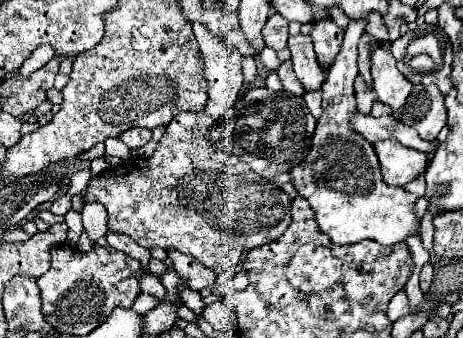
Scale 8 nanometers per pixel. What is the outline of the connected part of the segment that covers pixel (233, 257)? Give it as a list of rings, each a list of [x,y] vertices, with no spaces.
[[[193,23],[193,31],[203,53],[205,77],[209,79],[209,103],[201,113],[181,111],[167,125],[165,135],[159,141],[155,155],[149,159],[133,157],[119,167],[111,167],[105,173],[93,177],[85,191],[85,203],[99,201],[109,211],[109,231],[125,233],[135,243],[145,249],[163,247],[179,249],[185,255],[195,257],[201,265],[209,267],[215,275],[225,271],[235,271],[243,259],[245,251],[277,241],[291,223],[291,197],[277,185],[261,177],[235,153],[224,153],[214,149],[209,141],[209,129],[215,127],[223,117],[229,115],[229,109],[237,103],[239,91],[244,84],[241,53],[237,49],[227,49],[217,41],[203,25]]]

